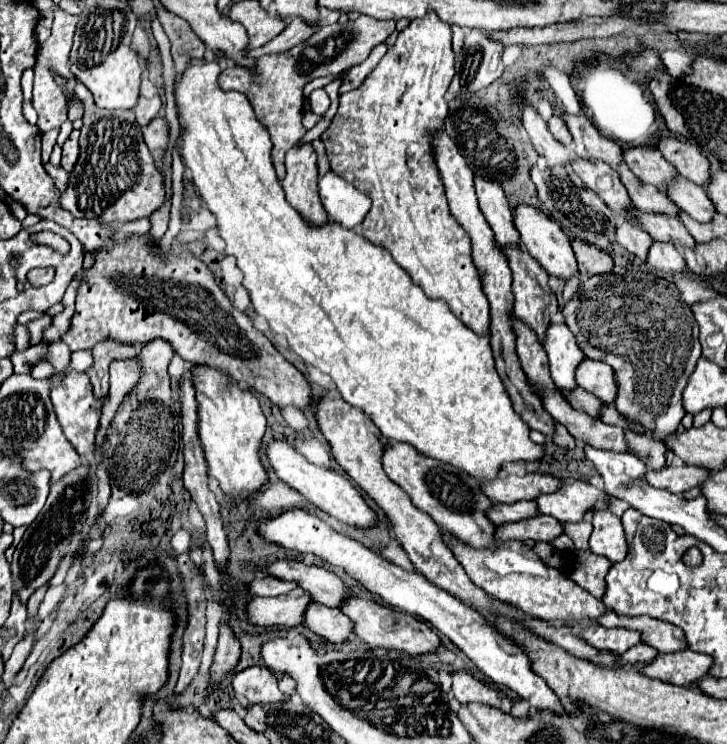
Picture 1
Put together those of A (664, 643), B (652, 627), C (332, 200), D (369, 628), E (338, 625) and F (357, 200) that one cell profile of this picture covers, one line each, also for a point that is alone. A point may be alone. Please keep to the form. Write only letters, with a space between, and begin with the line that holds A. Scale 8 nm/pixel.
A B
C F
D
E

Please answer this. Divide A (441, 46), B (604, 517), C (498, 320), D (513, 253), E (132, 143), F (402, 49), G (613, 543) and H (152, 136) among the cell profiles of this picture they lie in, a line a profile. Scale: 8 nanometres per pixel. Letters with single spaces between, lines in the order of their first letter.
A F
B G
C
D
E
H

